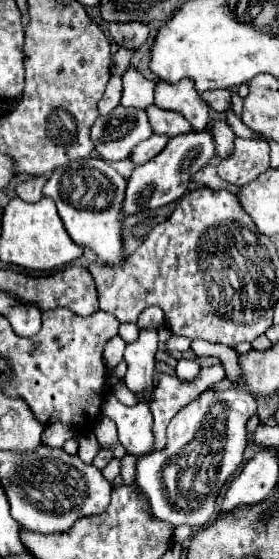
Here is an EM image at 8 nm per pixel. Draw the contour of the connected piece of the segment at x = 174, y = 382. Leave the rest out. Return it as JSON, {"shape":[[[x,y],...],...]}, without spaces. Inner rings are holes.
{"shape":[[[222,364],[200,368],[198,376],[190,382],[182,382],[176,376],[162,374],[158,384],[152,388],[152,396],[148,398],[150,412],[154,416],[154,450],[162,450],[166,446],[166,426],[186,404],[190,404],[198,394],[202,394],[208,386],[220,382],[224,378]]]}

